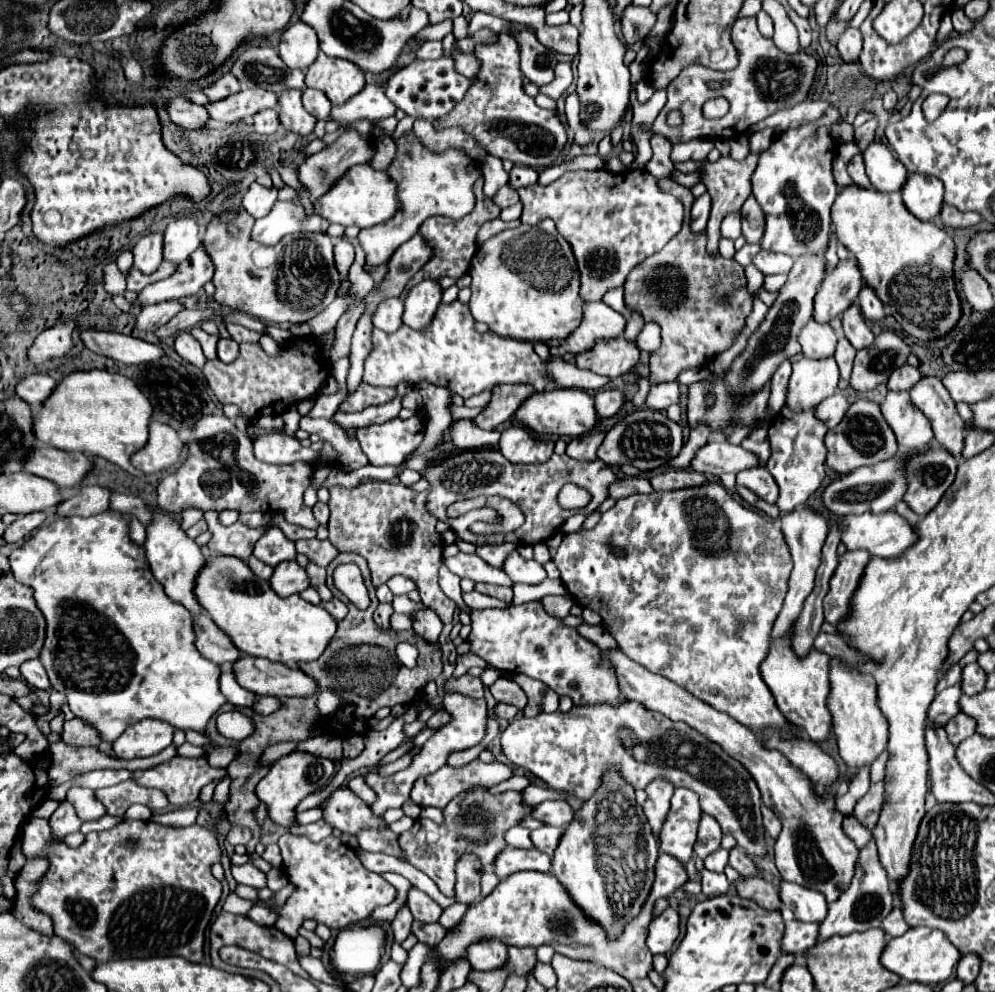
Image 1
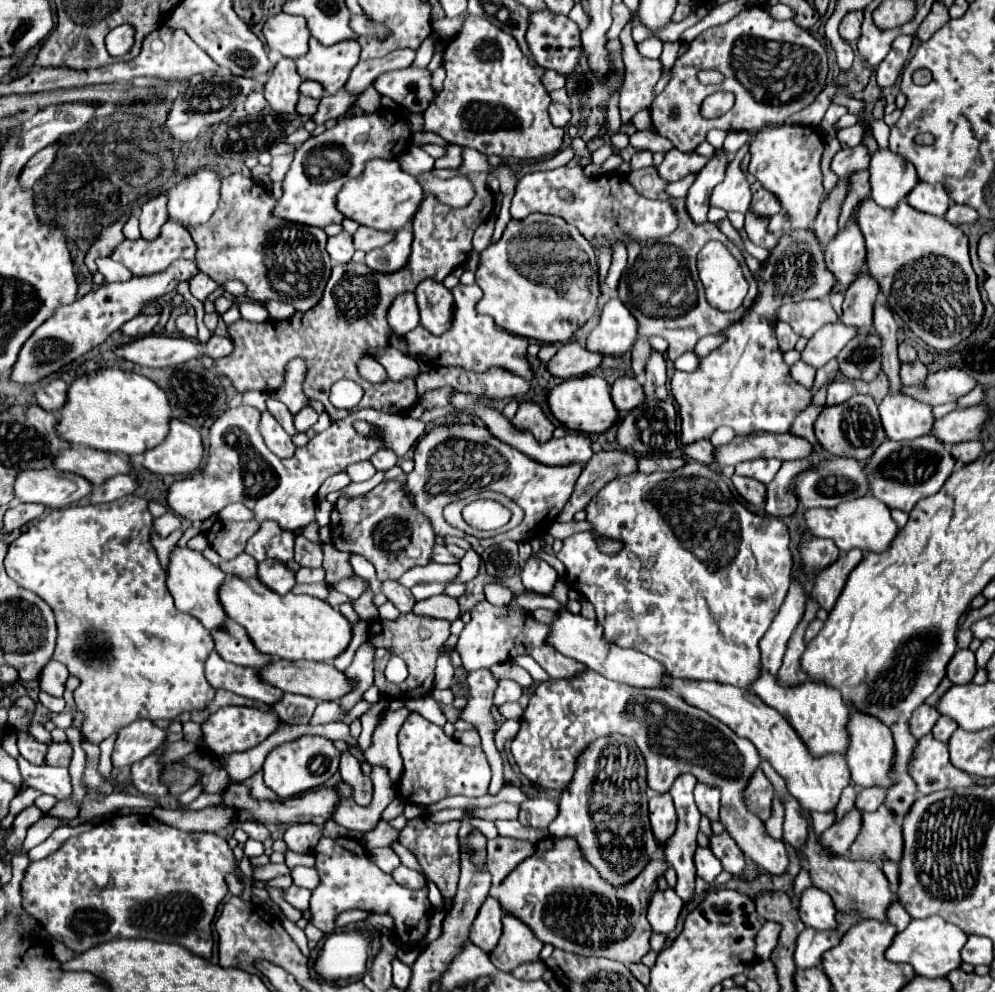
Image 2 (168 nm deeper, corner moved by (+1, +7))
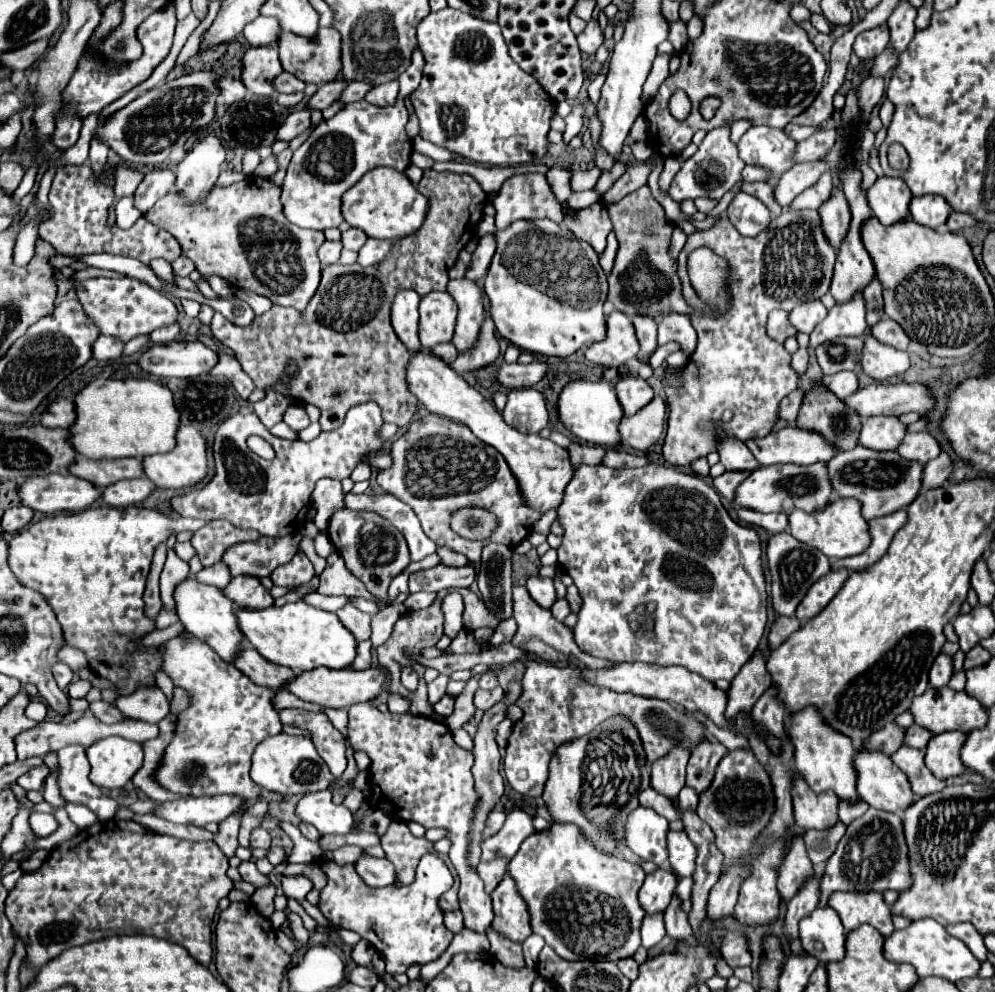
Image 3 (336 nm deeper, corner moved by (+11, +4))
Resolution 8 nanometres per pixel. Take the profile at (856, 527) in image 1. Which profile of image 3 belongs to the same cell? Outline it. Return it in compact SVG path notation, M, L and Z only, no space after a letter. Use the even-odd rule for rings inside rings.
M841 497L831 501L821 511L813 511L813 513L793 511L789 515L789 531L795 539L819 549L829 559L843 559L851 555L859 555L859 551L863 551L863 547L867 547L867 543L871 541L871 537L867 537L867 523L861 515L859 501L841 499Z

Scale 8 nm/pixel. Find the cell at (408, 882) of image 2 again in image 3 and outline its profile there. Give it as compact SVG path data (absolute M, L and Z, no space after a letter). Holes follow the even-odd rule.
M361 855L359 861L355 863L355 869L359 877L369 885L369 887L387 887L393 885L395 879L395 869L387 859L377 859L371 855Z

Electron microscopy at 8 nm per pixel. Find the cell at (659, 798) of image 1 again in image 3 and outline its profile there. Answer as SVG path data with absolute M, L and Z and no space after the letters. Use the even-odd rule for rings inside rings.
M637 807L629 813L625 823L627 847L639 855L643 861L653 861L657 867L667 863L667 829L665 817L657 815L653 809Z

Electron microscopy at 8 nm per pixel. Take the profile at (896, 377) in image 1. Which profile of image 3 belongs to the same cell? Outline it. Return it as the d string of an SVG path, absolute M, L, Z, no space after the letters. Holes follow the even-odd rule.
M885 317L885 319L881 319L877 325L873 325L873 327L871 327L871 335L873 335L875 339L883 341L883 343L891 343L891 345L897 347L897 349L907 349L907 345L909 345L907 333L901 329L899 323L895 323L895 321L889 319L889 317Z

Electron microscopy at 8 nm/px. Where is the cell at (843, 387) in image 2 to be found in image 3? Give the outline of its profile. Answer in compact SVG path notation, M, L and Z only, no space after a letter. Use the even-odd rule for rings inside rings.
M839 371L835 375L825 375L823 383L827 389L831 389L839 399L845 399L847 395L855 393L859 389L857 373L855 371Z

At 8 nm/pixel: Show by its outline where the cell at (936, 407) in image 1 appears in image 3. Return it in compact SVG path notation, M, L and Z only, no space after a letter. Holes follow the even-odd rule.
M869 331L863 335L863 343L861 369L865 375L883 381L909 369L909 355L905 351L897 351L895 347L877 341Z

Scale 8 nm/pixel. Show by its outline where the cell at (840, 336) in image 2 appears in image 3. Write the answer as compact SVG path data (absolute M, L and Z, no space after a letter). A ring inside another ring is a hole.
M857 291L849 301L835 303L829 315L813 329L811 333L811 347L817 347L819 343L831 341L835 337L849 337L849 335L863 335L867 331L865 321L865 295Z

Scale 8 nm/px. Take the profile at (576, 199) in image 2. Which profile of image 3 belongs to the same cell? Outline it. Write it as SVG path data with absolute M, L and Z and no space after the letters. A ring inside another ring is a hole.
M525 173L525 175L515 175L509 177L501 189L499 195L493 199L495 207L495 227L505 229L511 223L519 219L551 219L555 223L561 223L561 211L559 211L559 201L551 191L551 185L547 183L547 177L543 173Z

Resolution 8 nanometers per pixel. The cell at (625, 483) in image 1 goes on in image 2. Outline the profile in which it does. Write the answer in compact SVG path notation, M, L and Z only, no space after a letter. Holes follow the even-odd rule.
M599 452L595 454L585 466L577 480L577 488L573 496L569 498L569 504L561 510L559 522L571 522L573 514L579 510L585 510L585 506L597 496L601 488L607 486L607 482L629 476L637 472L637 458L627 452Z

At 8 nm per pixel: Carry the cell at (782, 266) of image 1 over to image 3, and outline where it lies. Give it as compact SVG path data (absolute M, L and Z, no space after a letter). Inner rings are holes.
M743 191L735 193L733 201L727 207L727 217L737 227L737 231L747 237L757 235L759 231L767 229L771 223L771 213L767 205Z

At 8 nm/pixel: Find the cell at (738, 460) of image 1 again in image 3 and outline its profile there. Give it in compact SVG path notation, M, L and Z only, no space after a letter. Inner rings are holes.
M785 427L769 433L763 439L747 441L747 447L759 463L799 463L811 465L817 461L827 461L839 449L827 441L821 433L811 429L803 431L799 427Z

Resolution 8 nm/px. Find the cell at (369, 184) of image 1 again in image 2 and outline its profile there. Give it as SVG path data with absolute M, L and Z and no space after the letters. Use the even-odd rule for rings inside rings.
M369 160L361 176L347 180L347 184L337 194L335 206L345 216L357 224L371 226L377 230L399 230L417 212L423 200L423 190L417 180L405 174L395 160Z

